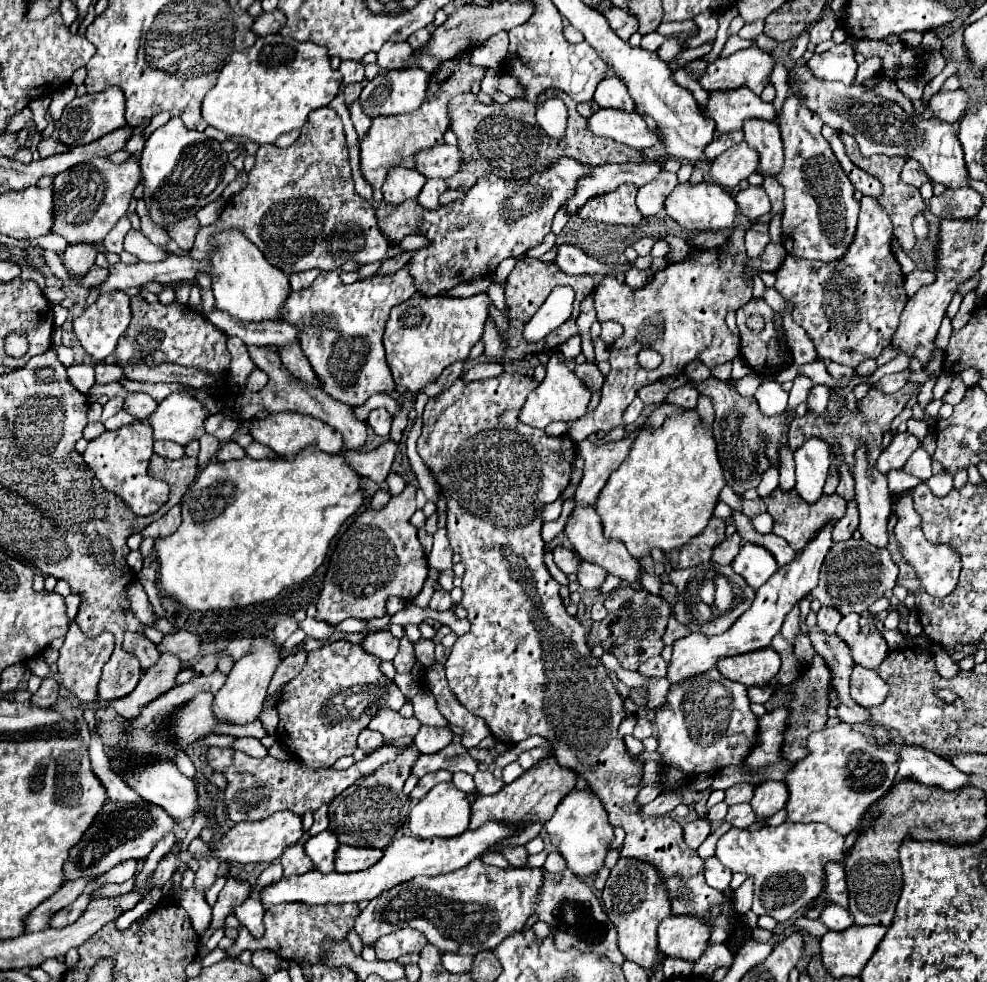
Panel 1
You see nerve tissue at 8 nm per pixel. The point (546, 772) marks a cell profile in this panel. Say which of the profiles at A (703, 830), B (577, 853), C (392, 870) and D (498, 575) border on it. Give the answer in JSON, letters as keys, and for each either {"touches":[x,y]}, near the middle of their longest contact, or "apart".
{"A":"apart","B":{"touches":[557,805]},"C":{"touches":[501,821]},"D":{"touches":[564,765]}}

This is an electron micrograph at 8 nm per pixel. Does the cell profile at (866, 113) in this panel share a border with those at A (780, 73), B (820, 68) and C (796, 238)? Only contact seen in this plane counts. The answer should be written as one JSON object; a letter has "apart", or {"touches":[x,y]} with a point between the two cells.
{"A":{"touches":[787,79]},"B":{"touches":[825,80]},"C":{"touches":[807,105]}}

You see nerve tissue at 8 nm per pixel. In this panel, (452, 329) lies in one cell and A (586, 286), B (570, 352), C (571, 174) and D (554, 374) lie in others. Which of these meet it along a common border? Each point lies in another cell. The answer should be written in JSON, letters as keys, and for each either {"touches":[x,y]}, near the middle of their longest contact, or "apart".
{"A":{"touches":[484,329]},"B":"apart","C":{"touches":[428,295]},"D":"apart"}

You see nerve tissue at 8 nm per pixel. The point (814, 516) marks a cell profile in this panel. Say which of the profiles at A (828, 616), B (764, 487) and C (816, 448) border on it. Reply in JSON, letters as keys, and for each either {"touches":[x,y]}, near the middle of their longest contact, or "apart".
{"A":"apart","B":{"touches":[770,493]},"C":{"touches":[804,499]}}

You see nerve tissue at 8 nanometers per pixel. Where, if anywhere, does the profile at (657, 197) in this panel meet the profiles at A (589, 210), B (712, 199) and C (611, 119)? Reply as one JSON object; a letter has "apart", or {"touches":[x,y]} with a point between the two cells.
{"A":{"touches":[637,204]},"B":{"touches":[669,196]},"C":"apart"}

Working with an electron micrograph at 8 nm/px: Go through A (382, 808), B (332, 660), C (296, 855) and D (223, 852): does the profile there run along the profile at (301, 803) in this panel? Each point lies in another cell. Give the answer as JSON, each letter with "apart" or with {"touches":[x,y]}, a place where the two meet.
{"A":{"touches":[368,773]},"B":{"touches":[314,769]},"C":"apart","D":{"touches":[270,815]}}

